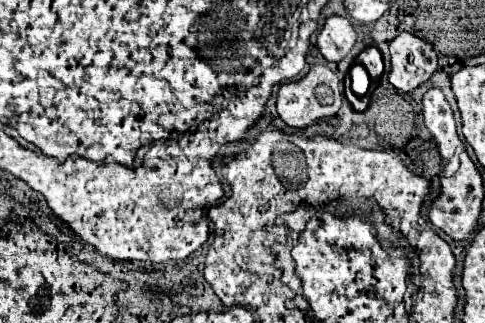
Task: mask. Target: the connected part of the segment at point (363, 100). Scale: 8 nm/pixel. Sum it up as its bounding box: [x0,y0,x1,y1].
[344,76,368,112]

